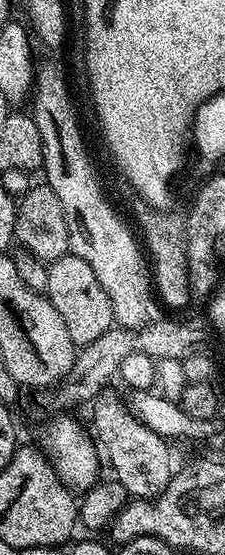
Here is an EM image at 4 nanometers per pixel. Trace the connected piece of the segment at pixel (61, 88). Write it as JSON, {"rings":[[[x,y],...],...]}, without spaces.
{"rings":[[[47,63],[34,72],[29,113],[37,129],[41,129],[41,171],[47,174],[46,186],[57,193],[57,201],[61,201],[61,209],[65,209],[71,242],[70,254],[81,257],[81,261],[89,261],[89,269],[93,269],[97,281],[101,281],[101,289],[105,289],[109,297],[115,323],[125,328],[144,327],[152,318],[153,284],[149,263],[137,239],[135,241],[131,236],[130,229],[119,220],[118,213],[103,196],[103,187],[95,176],[95,167],[83,144],[83,131],[79,128],[79,119],[71,104],[71,93],[72,88],[62,66],[59,68]]]}

